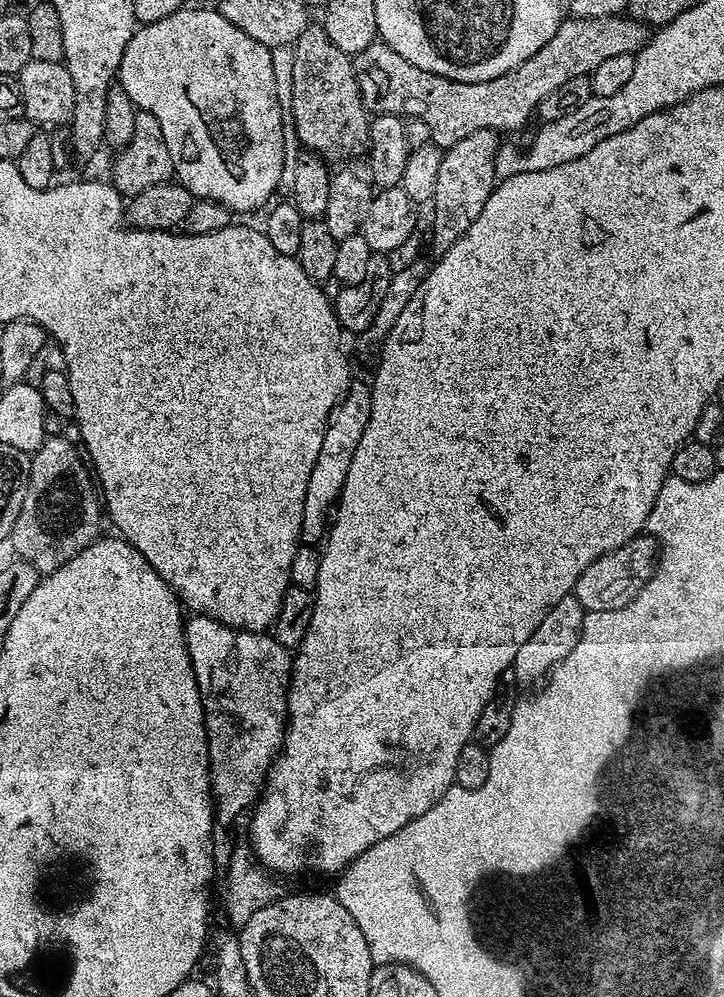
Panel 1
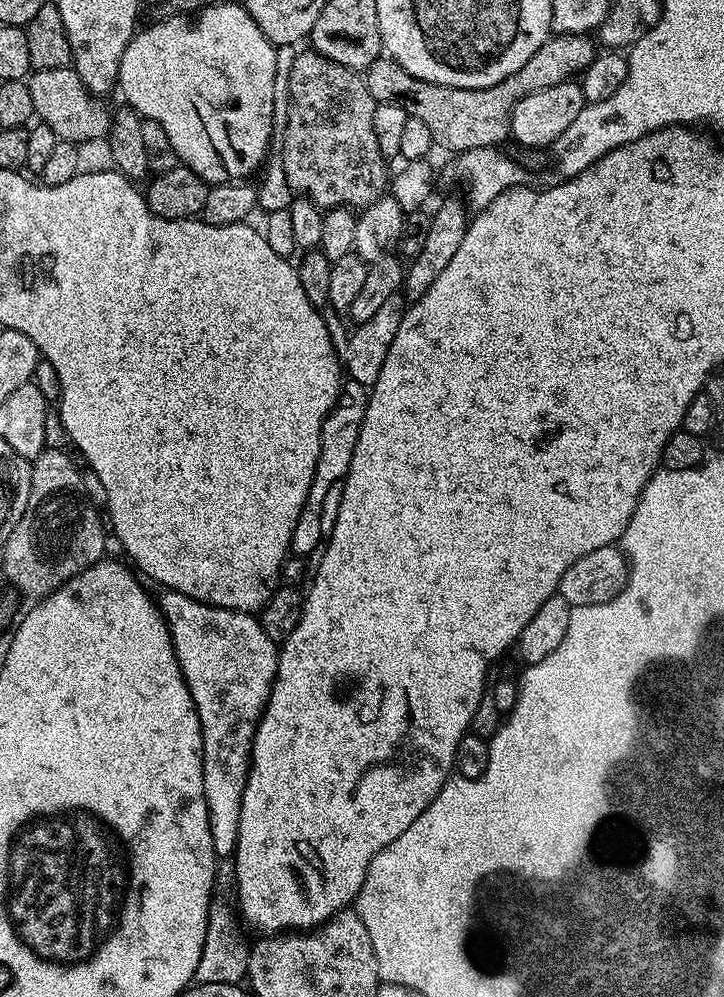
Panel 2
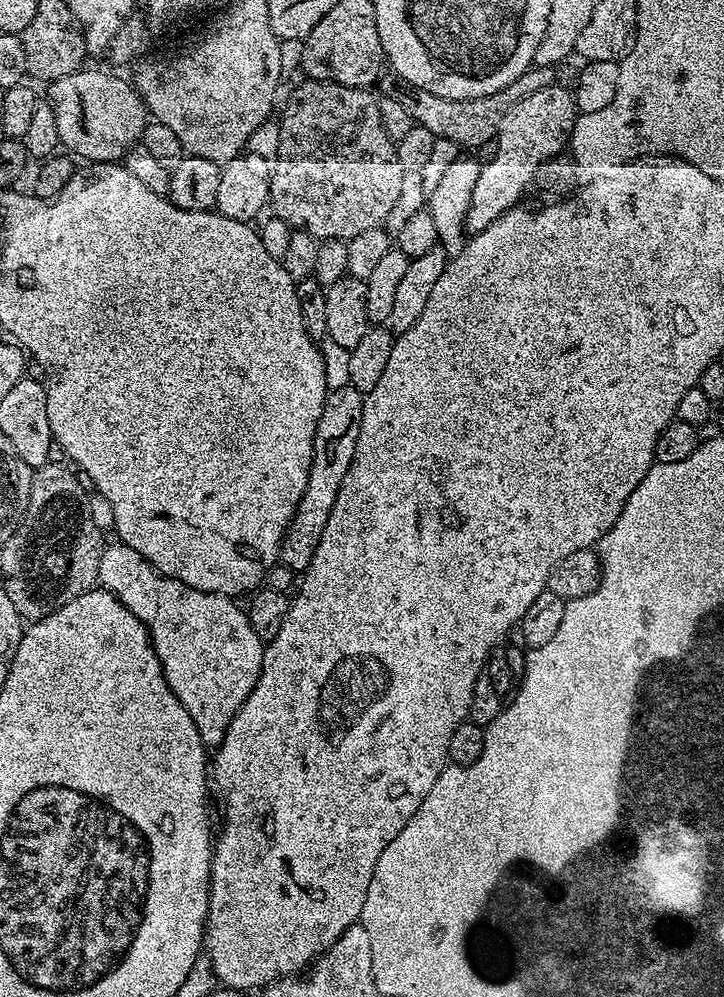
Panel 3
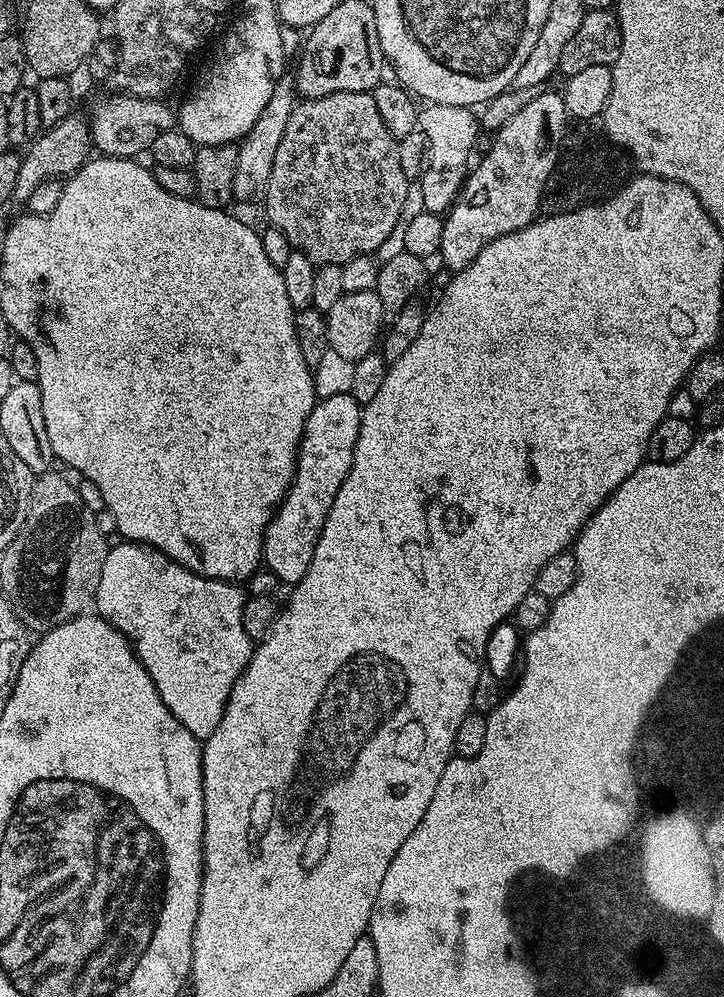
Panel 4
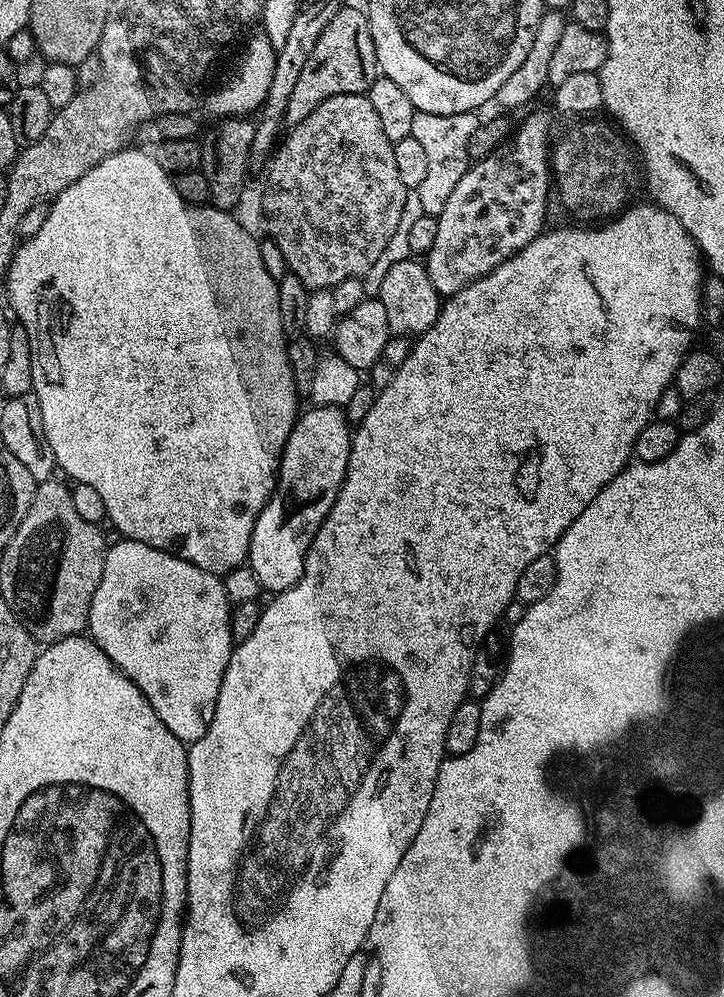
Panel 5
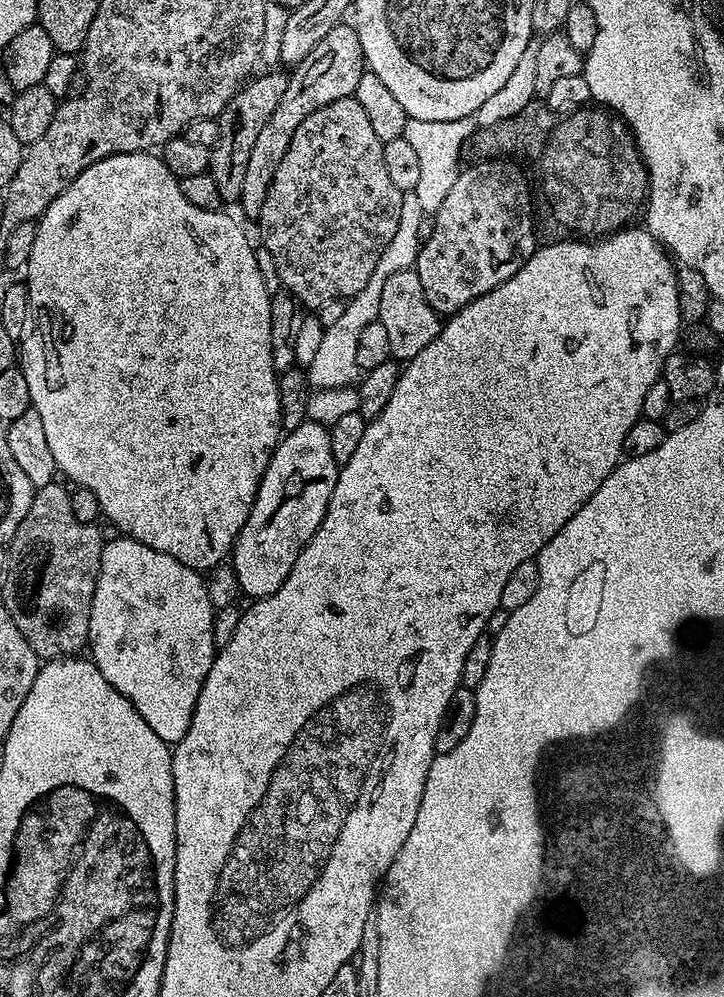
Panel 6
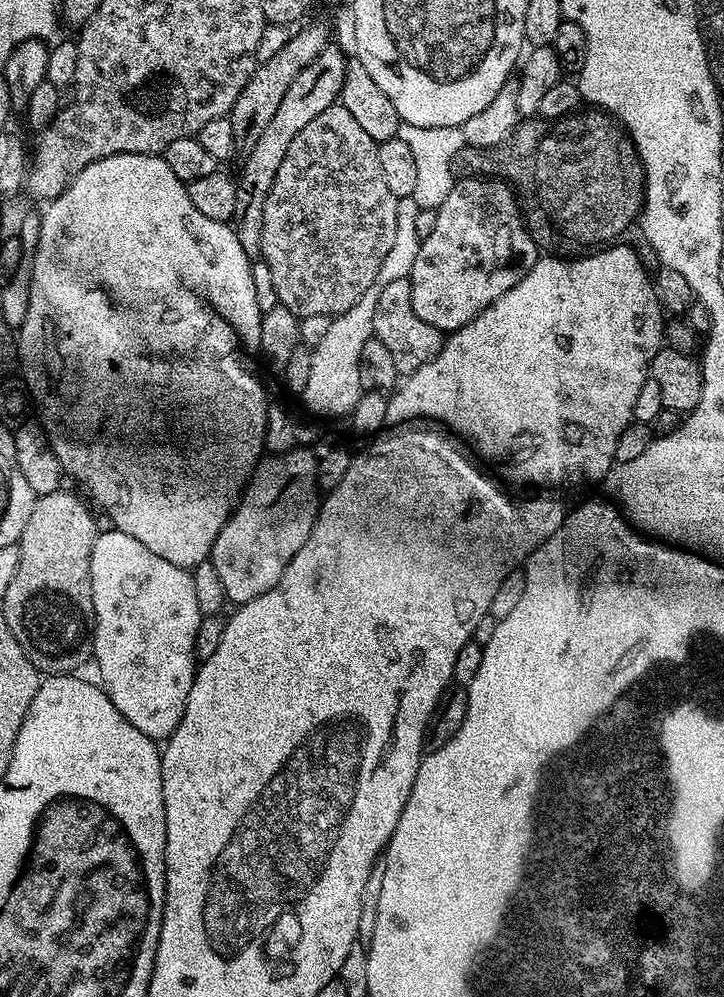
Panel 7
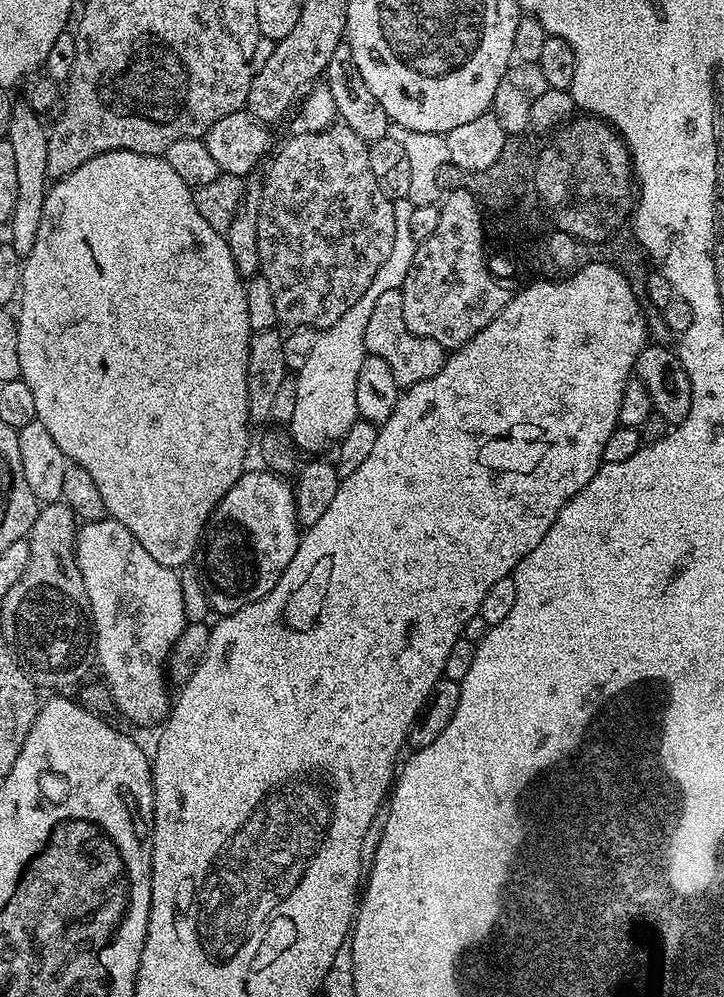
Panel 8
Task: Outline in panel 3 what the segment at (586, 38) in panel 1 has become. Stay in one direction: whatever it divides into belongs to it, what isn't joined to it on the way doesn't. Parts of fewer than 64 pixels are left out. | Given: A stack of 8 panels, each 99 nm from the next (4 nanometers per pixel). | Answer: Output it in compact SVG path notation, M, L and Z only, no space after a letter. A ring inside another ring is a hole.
M530 67L526 69L515 80L510 82L502 90L494 94L486 94L482 98L470 98L469 100L455 100L454 98L442 98L438 94L430 94L430 90L422 90L422 86L414 86L414 82L406 82L396 72L391 70L385 71L378 81L379 91L386 98L394 98L409 113L413 125L430 130L441 140L454 142L461 149L480 148L483 144L491 145L496 138L496 132L502 126L502 118L526 94L535 94L537 90L542 90L554 82L554 72L551 68Z

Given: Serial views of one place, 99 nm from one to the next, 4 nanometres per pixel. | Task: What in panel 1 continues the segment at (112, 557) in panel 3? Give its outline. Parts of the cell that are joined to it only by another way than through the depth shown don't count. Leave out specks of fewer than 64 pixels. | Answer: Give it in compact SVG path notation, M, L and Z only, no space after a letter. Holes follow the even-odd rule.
M193 615L184 625L184 641L188 644L188 653L190 654L190 662L194 670L194 678L198 682L198 690L200 691L202 706L204 707L204 725L208 735L208 763L210 765L213 793L220 794L220 791L224 788L225 756L228 759L228 784L232 787L228 792L229 798L237 800L240 804L255 805L258 797L261 795L262 785L267 781L272 766L276 762L276 757L281 755L284 747L284 733L288 723L288 686L292 682L293 657L290 655L289 649L283 648L271 634L263 632L237 632L235 628L230 628L228 625L222 624L220 621L209 616Z

